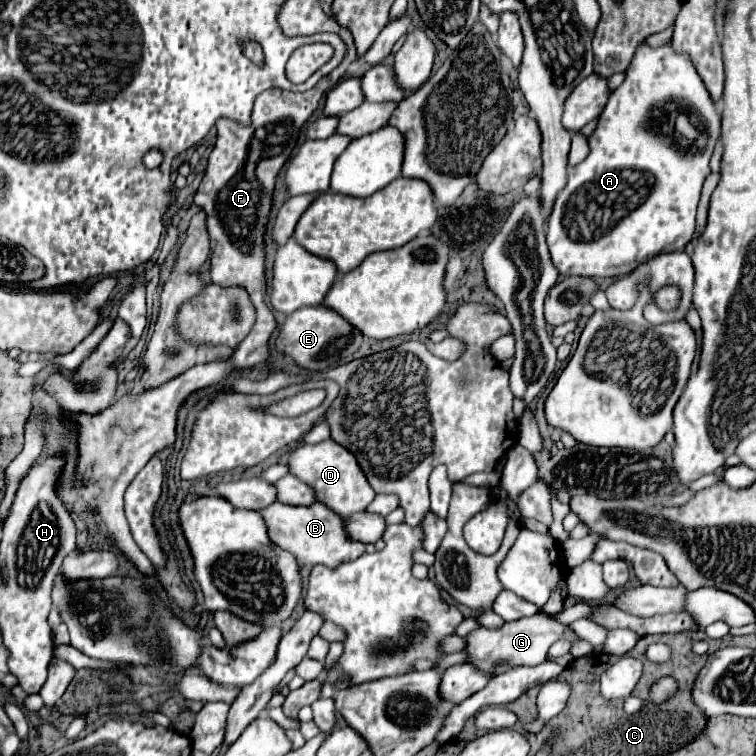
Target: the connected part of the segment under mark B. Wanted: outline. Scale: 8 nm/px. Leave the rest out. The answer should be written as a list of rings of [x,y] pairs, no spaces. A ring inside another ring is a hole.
[[[276,502],[276,504],[268,504],[258,512],[266,520],[266,528],[272,544],[284,548],[286,552],[292,552],[300,568],[316,566],[316,564],[336,568],[338,564],[356,560],[366,552],[364,544],[356,544],[346,536],[344,520],[320,502],[314,502],[312,506],[286,506]]]

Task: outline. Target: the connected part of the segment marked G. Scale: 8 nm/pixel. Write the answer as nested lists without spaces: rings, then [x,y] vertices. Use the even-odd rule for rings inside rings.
[[[534,614],[530,618],[522,618],[516,622],[504,622],[500,628],[476,628],[466,636],[466,654],[468,654],[468,662],[472,662],[478,670],[490,674],[490,676],[498,676],[502,672],[506,672],[508,668],[514,666],[536,666],[542,664],[546,660],[548,648],[560,640],[574,640],[574,632],[564,626],[558,624],[550,614]]]

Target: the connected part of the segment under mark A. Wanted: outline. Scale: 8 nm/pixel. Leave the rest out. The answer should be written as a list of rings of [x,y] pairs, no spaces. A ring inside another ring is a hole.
[[[640,42],[636,54],[626,70],[622,86],[618,86],[598,120],[596,130],[588,138],[590,154],[584,162],[576,164],[568,172],[566,188],[554,200],[552,214],[548,218],[548,248],[554,260],[554,266],[562,276],[588,276],[588,278],[618,278],[630,274],[640,262],[656,254],[684,250],[694,236],[696,206],[704,180],[710,174],[710,158],[716,142],[720,140],[720,112],[716,110],[710,92],[702,84],[690,56],[674,52],[672,42],[652,48],[646,42]],[[676,102],[677,112],[688,110],[690,115],[700,116],[702,132],[708,136],[707,145],[697,151],[683,151],[676,148],[678,141],[673,135],[659,134],[653,127],[653,110],[661,109],[665,114],[666,104]]]

